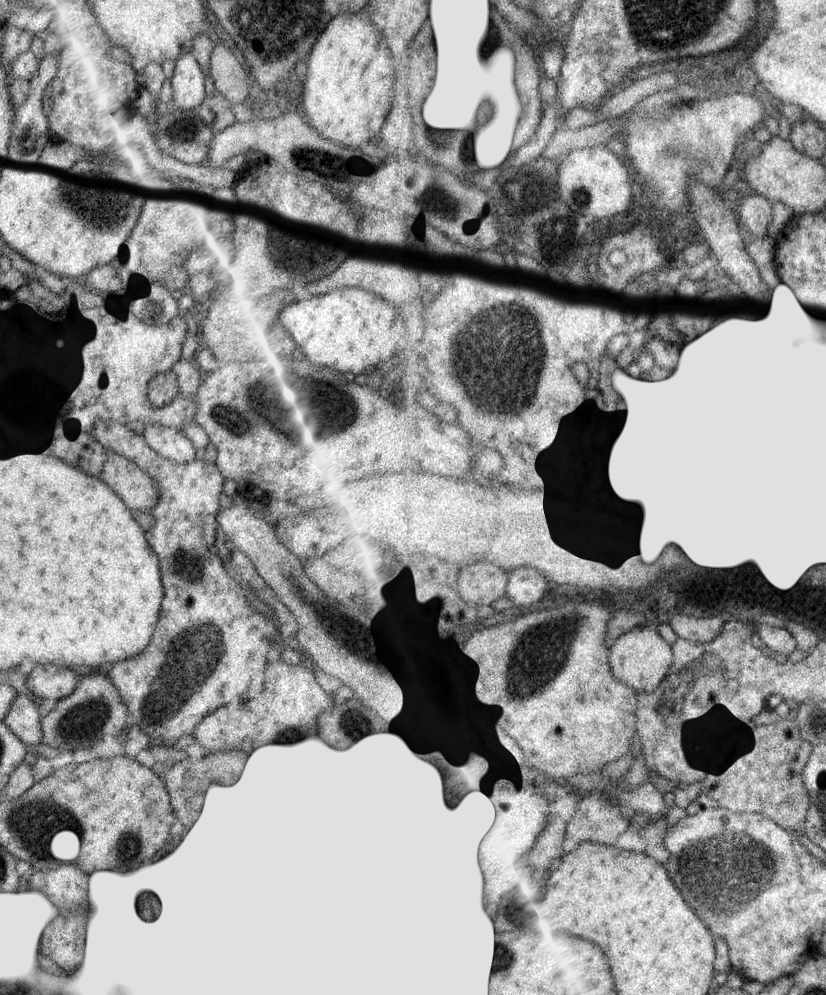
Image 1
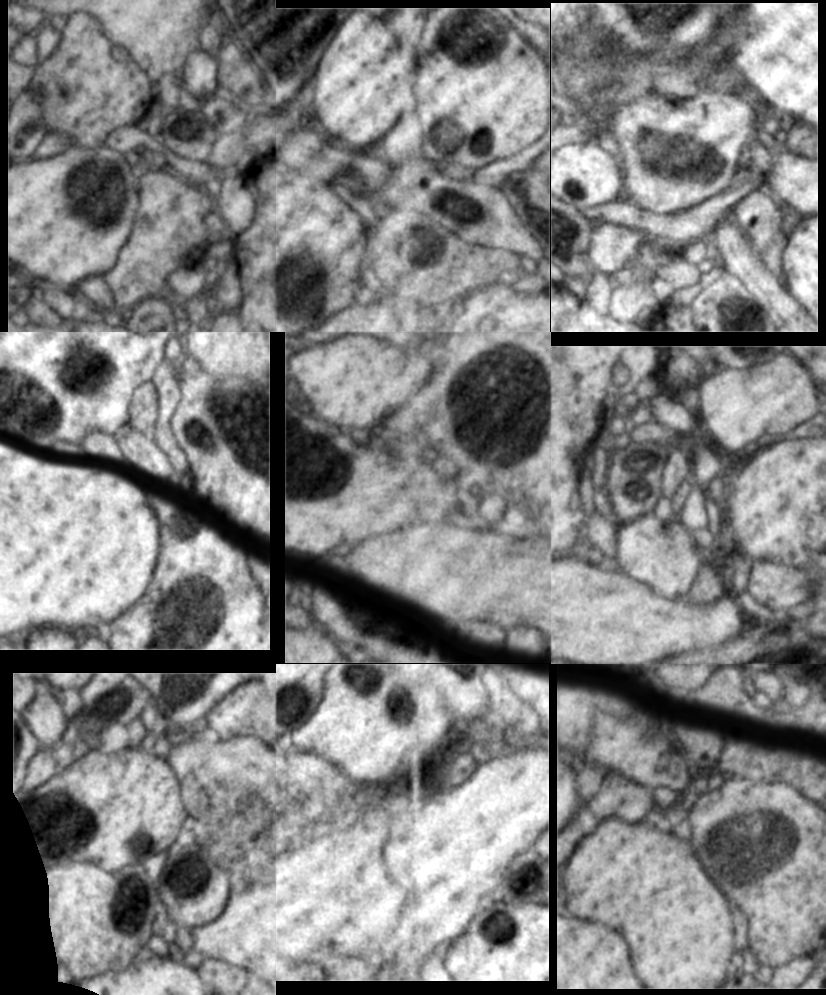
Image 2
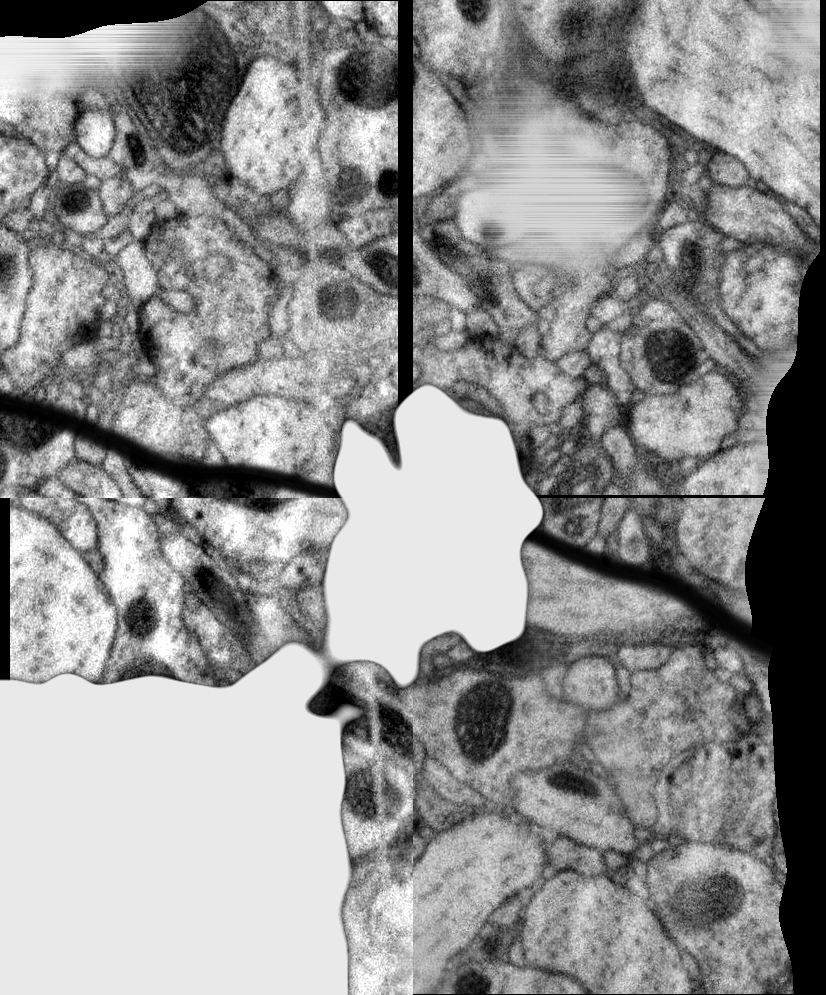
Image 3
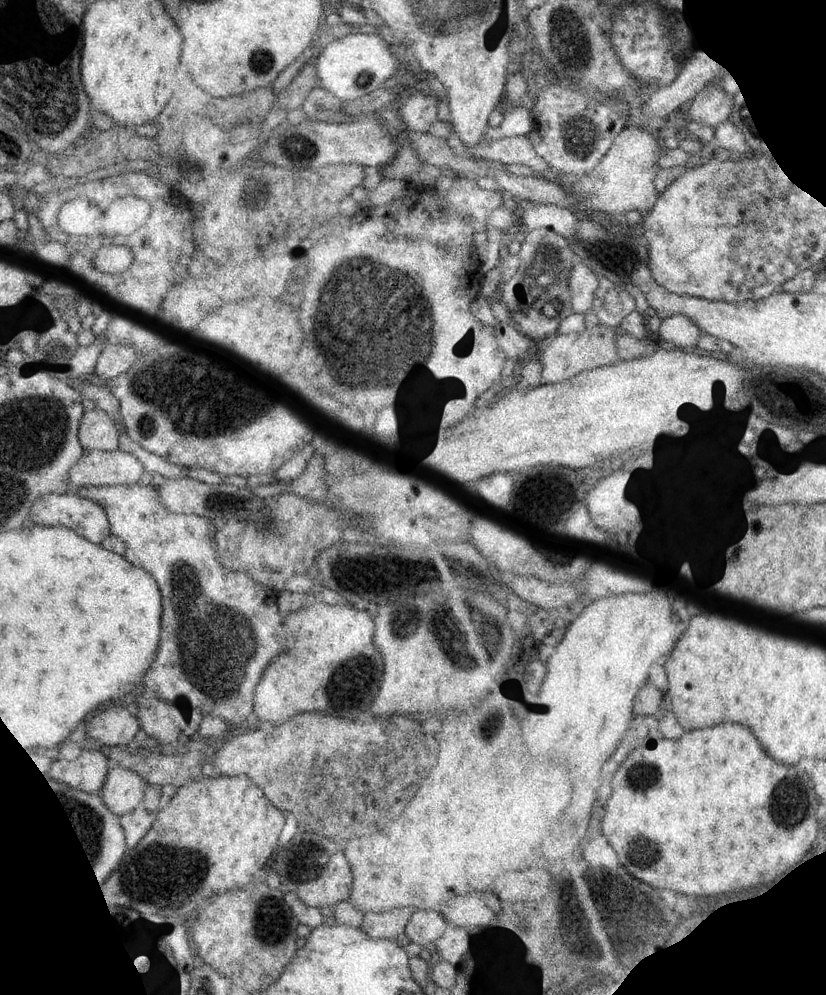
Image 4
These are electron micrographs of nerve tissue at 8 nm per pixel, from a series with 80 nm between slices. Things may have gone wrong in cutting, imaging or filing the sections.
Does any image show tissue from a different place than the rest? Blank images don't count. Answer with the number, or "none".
none

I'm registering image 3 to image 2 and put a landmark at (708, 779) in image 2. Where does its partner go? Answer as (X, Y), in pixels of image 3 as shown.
(650, 842)

